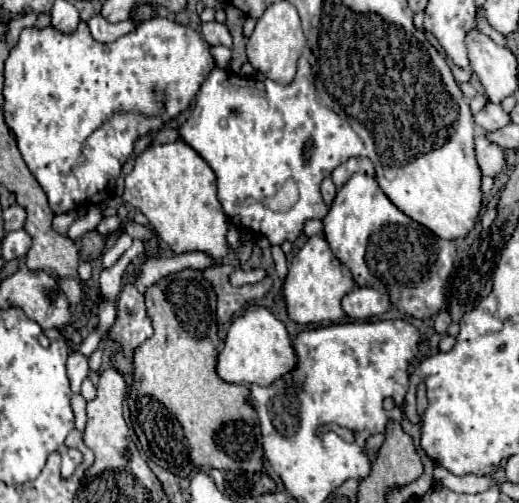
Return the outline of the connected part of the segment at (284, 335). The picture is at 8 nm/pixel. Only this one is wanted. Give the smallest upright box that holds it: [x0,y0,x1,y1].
[216,305,296,385]

